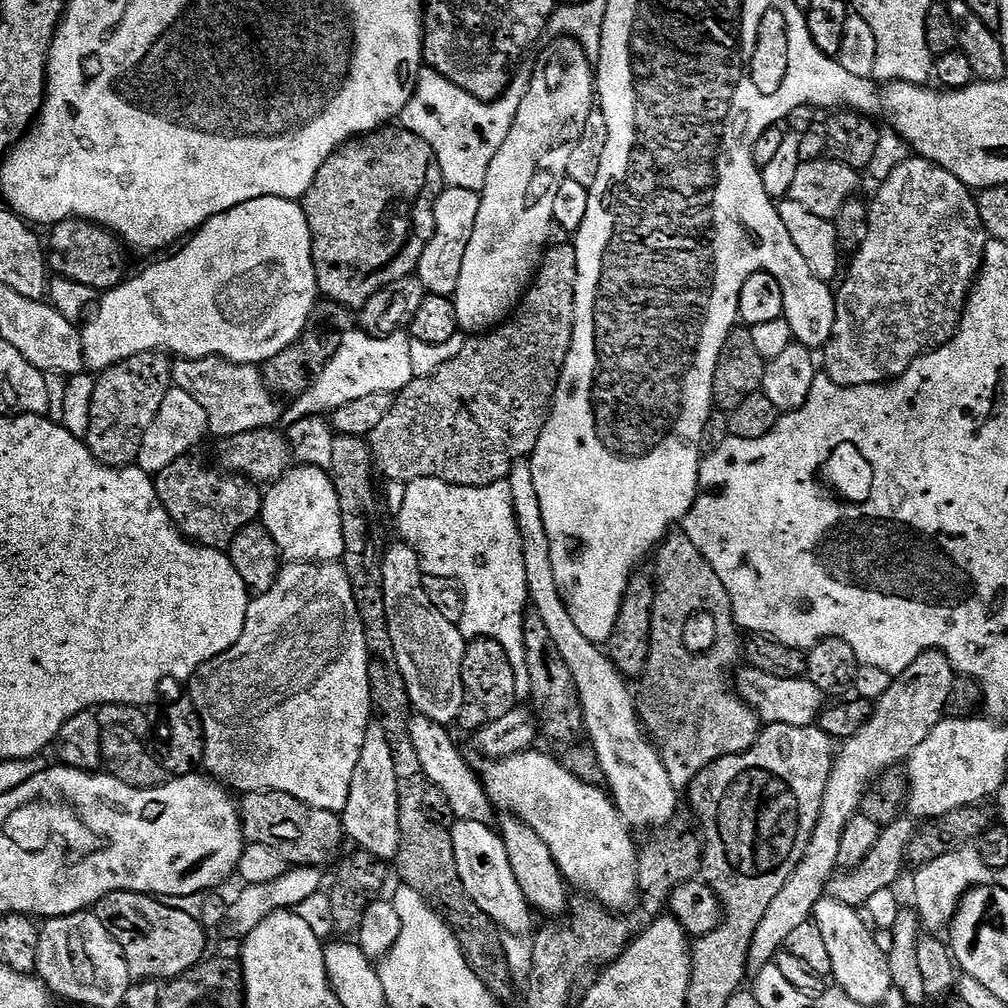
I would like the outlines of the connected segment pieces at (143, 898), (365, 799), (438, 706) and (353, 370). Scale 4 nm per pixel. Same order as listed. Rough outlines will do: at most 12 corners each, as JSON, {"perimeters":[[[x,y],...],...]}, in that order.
{"perimeters":[[[147,892],[106,894],[96,917],[132,980],[177,980],[208,936]],[[368,728],[342,813],[357,849],[400,849],[398,777],[386,730]],[[384,553],[382,590],[413,709],[459,721],[466,641],[426,594],[420,555]],[[353,330],[309,391],[290,427],[415,379],[407,333]]]}

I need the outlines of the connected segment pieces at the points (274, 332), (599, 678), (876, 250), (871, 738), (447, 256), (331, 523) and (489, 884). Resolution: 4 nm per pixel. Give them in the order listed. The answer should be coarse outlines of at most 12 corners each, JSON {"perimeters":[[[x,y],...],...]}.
{"perimeters":[[[303,203],[210,218],[103,293],[93,373],[263,366],[318,303]],[[531,463],[507,484],[531,607],[633,829],[673,823],[678,789],[629,681],[566,610]],[[915,154],[879,181],[823,375],[887,384],[956,337],[990,239]],[[924,652],[843,741],[802,862],[766,909],[748,971],[785,951],[837,875],[869,787],[945,719],[958,673]],[[445,187],[418,269],[425,293],[455,297],[480,193]],[[293,467],[259,519],[294,564],[343,561],[327,471]],[[492,824],[450,831],[466,894],[505,933],[534,909]]]}

